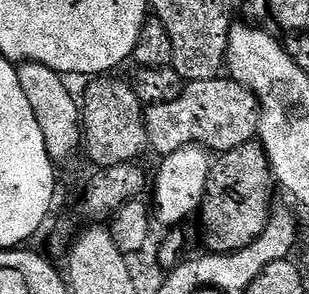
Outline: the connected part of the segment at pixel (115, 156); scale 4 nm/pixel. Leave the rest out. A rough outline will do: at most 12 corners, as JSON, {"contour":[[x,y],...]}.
{"contour":[[120,75],[82,97],[93,166],[136,163],[149,148],[145,106]]}

